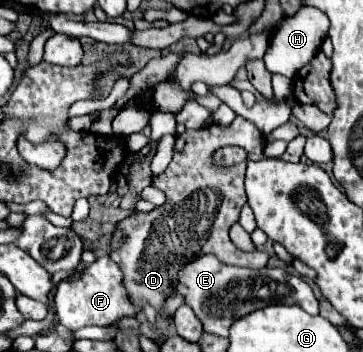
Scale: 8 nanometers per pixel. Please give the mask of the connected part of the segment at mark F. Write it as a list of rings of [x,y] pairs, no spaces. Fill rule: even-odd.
[[[108,255],[98,257],[90,267],[86,267],[86,271],[82,273],[82,277],[78,281],[74,281],[74,283],[62,281],[58,285],[54,303],[58,307],[60,323],[72,331],[82,329],[86,325],[112,325],[120,317],[138,315],[138,309],[128,301],[126,289],[122,287],[122,271]]]

